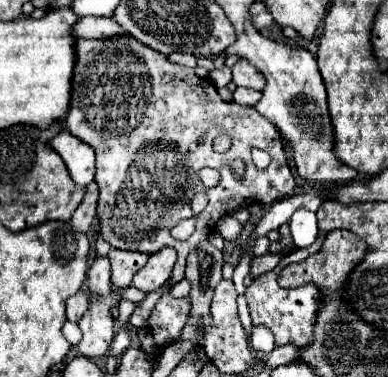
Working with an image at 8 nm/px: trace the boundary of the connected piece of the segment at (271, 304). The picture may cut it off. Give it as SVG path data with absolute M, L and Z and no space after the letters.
M277 264L275 270L265 272L253 280L251 286L245 290L245 298L249 304L249 314L255 326L265 326L275 336L275 346L293 344L299 348L305 348L313 342L313 328L315 318L323 306L323 292L317 290L315 284L305 284L301 288L279 288L277 286L277 274L281 272L281 264Z

